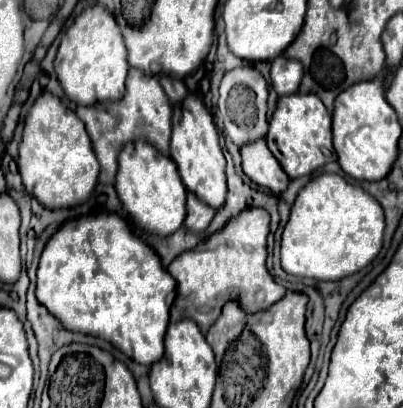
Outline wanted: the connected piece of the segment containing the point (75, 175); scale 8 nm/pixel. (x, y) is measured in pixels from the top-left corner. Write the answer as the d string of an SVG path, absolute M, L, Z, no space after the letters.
M43 91L35 99L25 117L17 163L27 193L33 193L41 205L51 209L73 207L87 201L97 185L99 161L95 159L83 121L49 91Z

